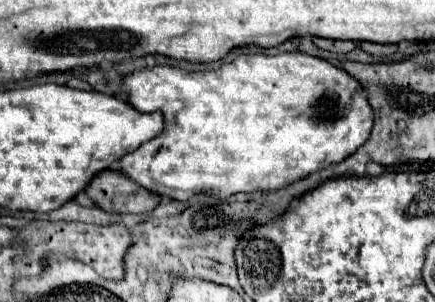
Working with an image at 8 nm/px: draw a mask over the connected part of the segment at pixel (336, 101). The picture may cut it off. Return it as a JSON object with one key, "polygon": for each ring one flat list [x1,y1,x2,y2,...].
{"polygon":[[303,52,275,56,241,54,215,70,199,72,161,64,123,76,121,88,135,110,159,110,165,116,165,128,151,144,141,144,135,152,125,154,119,162,119,172,145,190,179,202,195,194,229,198,237,192,273,192,285,188,313,172,343,162,367,142,373,128,373,112,359,82,327,60]]}

